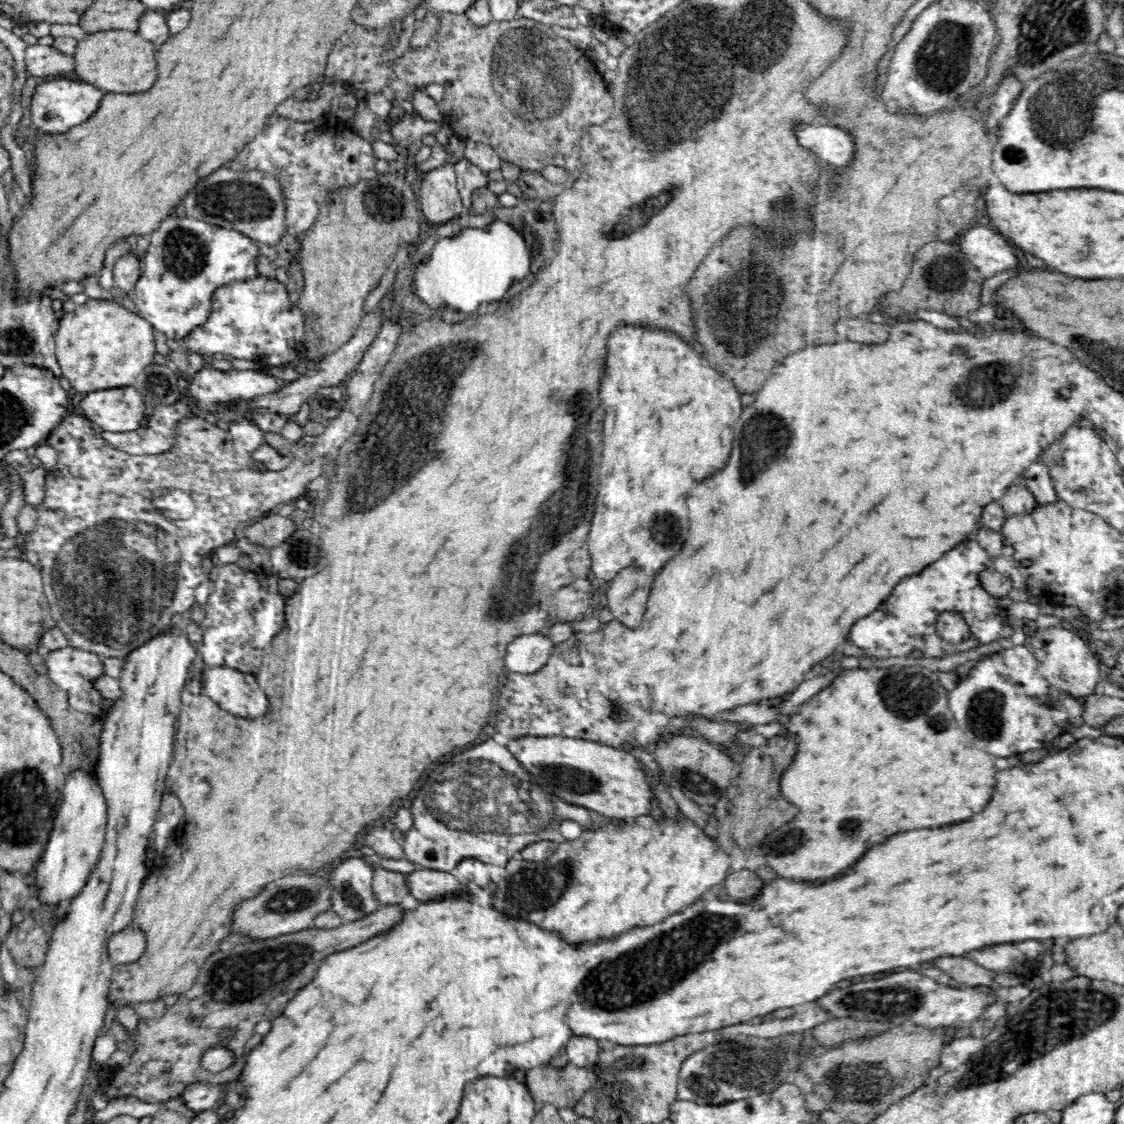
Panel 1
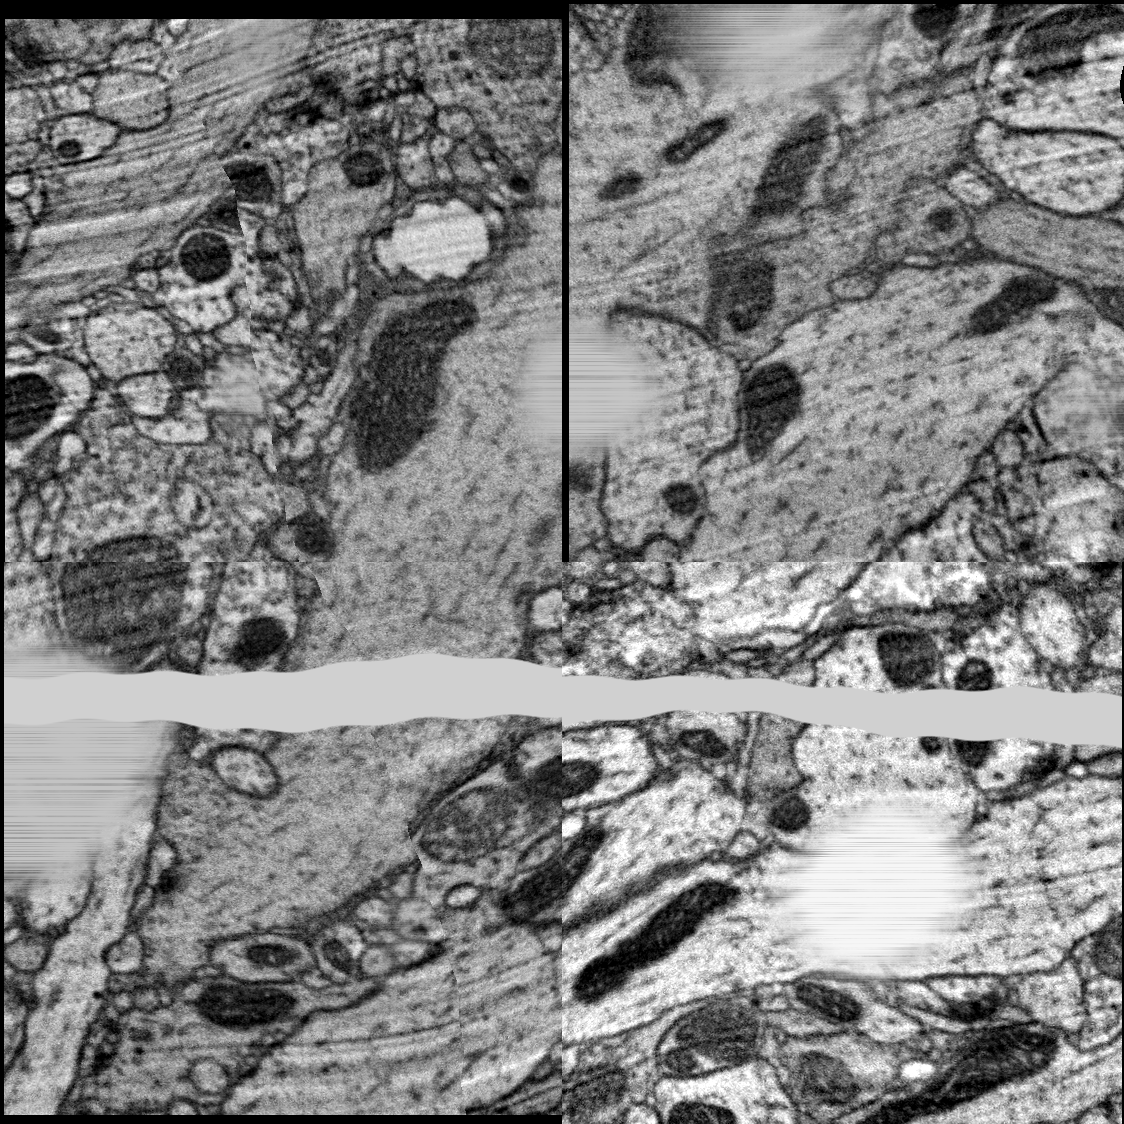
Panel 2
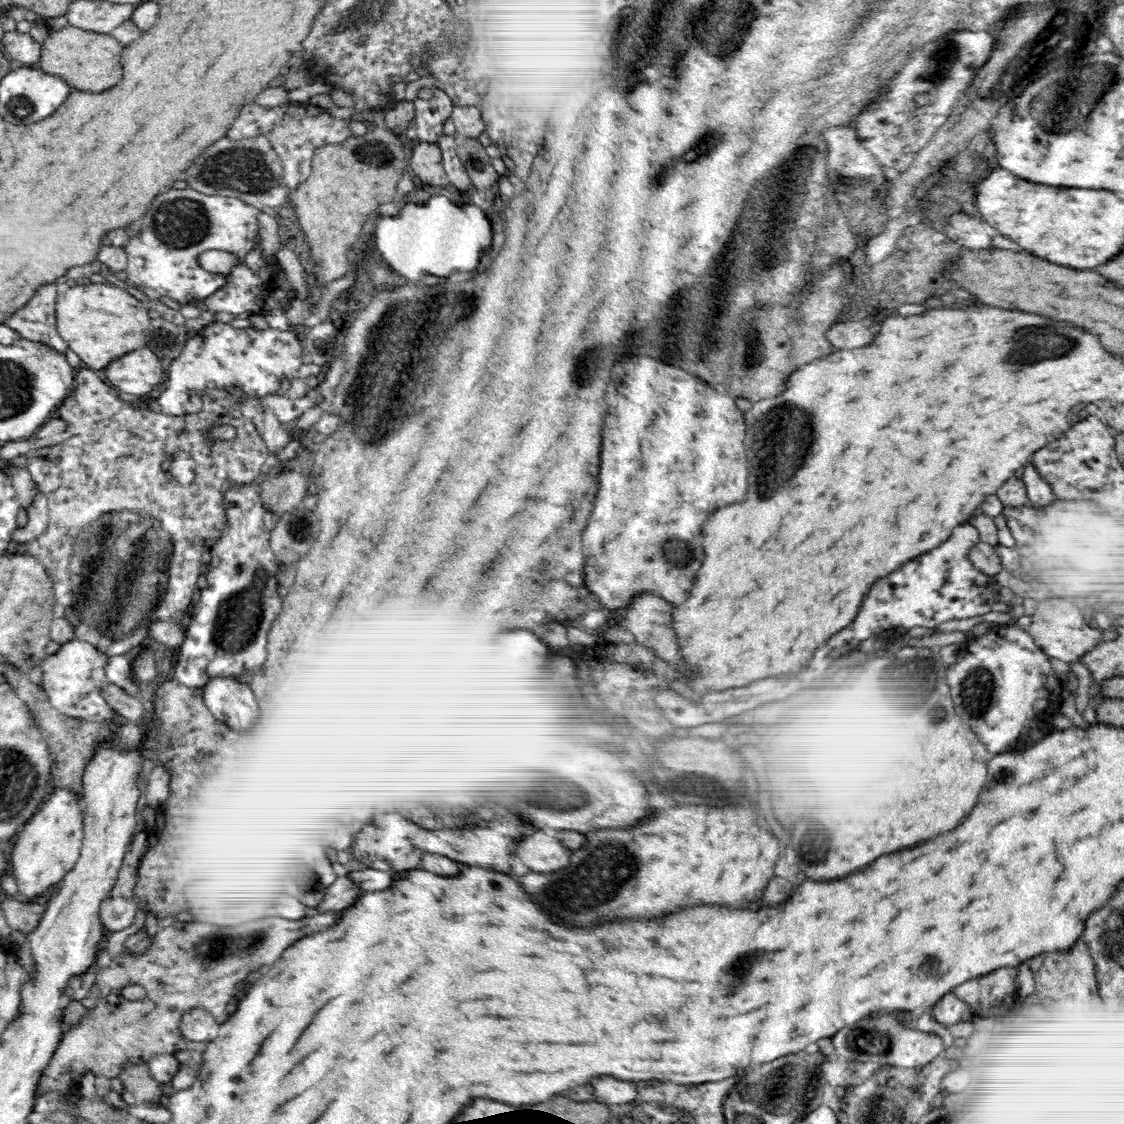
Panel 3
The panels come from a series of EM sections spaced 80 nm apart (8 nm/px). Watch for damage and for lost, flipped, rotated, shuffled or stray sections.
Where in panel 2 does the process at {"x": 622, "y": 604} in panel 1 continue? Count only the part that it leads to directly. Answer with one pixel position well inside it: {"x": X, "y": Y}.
{"x": 659, "y": 561}

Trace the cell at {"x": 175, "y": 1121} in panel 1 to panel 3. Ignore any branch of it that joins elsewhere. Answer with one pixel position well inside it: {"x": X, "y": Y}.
{"x": 135, "y": 1078}

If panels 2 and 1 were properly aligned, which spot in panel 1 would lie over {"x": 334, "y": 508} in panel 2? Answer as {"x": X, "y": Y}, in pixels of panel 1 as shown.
{"x": 328, "y": 531}

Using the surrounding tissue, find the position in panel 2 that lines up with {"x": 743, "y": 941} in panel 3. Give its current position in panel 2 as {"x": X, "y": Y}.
{"x": 694, "y": 883}

